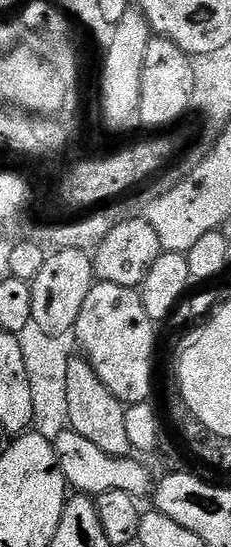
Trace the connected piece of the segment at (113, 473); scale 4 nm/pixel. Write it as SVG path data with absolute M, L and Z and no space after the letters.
M66 429L55 437L57 460L61 472L65 474L65 482L74 492L90 497L99 497L108 491L122 491L138 497L152 496L155 490L155 475L148 471L139 460L129 455L112 455L99 449L92 441L87 441L79 432Z

